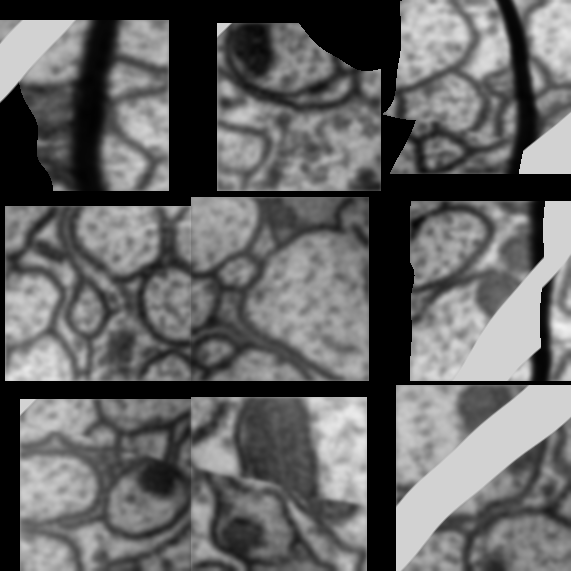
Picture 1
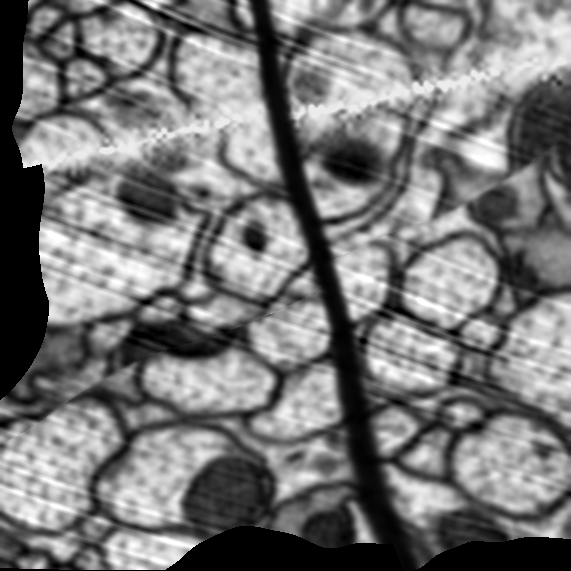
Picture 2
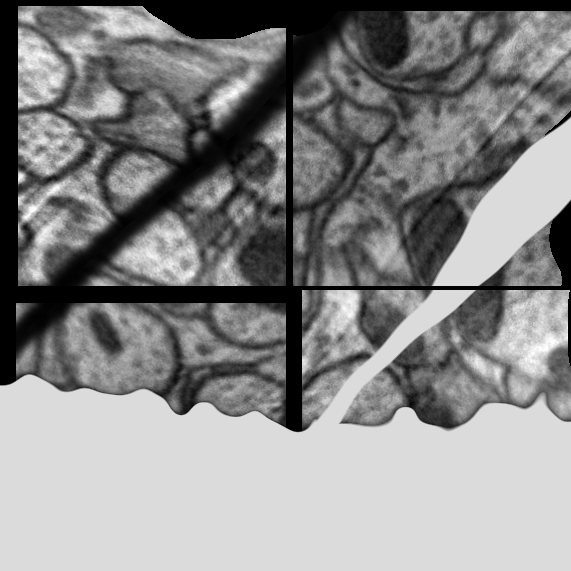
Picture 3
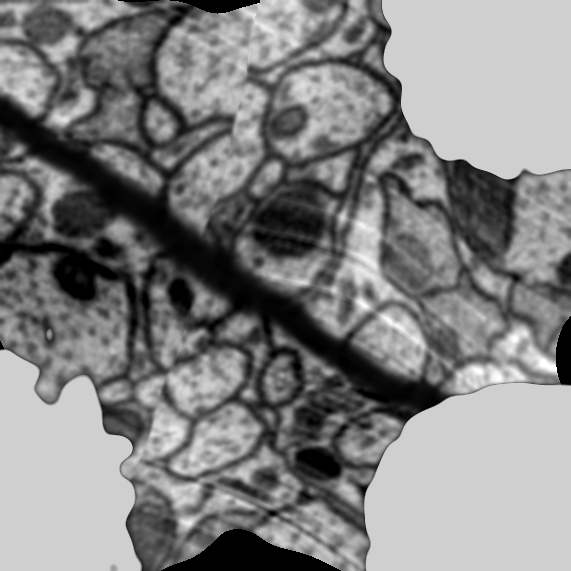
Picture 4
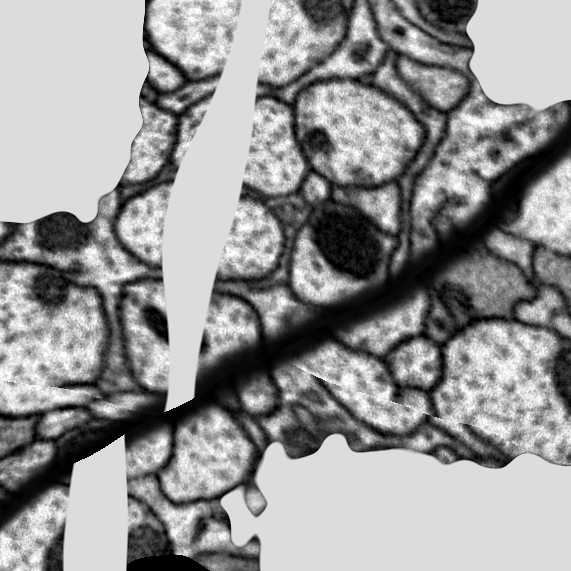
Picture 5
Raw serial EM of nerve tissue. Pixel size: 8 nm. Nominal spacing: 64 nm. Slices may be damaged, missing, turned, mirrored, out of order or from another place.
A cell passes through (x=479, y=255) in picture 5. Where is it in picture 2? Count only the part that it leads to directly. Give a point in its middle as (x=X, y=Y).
(x=542, y=257)

